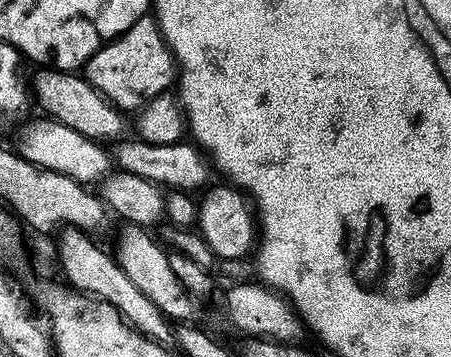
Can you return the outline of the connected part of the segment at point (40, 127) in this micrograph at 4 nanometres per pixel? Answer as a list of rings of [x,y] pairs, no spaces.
[[[42,118],[43,120],[31,120],[19,132],[19,155],[42,168],[48,168],[54,172],[65,174],[69,178],[88,186],[102,181],[108,175],[113,160],[102,143],[91,140],[85,134],[57,122],[54,118]]]

